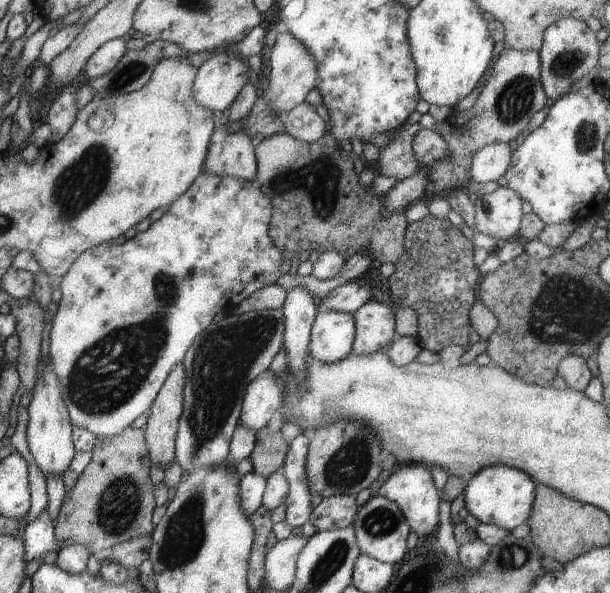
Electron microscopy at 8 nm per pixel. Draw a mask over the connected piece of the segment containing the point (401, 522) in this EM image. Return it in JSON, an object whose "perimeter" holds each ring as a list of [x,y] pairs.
{"perimeter":[[[373,493],[363,505],[358,507],[352,525],[357,546],[360,552],[367,556],[396,567],[410,554],[405,544],[407,534],[410,532],[409,524],[395,502]]]}

